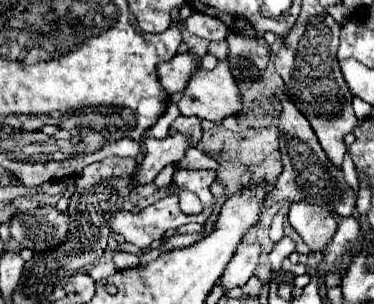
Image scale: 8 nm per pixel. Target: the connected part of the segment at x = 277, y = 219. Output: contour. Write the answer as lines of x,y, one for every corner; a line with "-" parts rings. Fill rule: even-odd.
285,201
285,206
282,206
279,213
272,220
272,224
269,231
269,237
273,243
277,243
284,237
284,217
286,216
291,206
291,201

